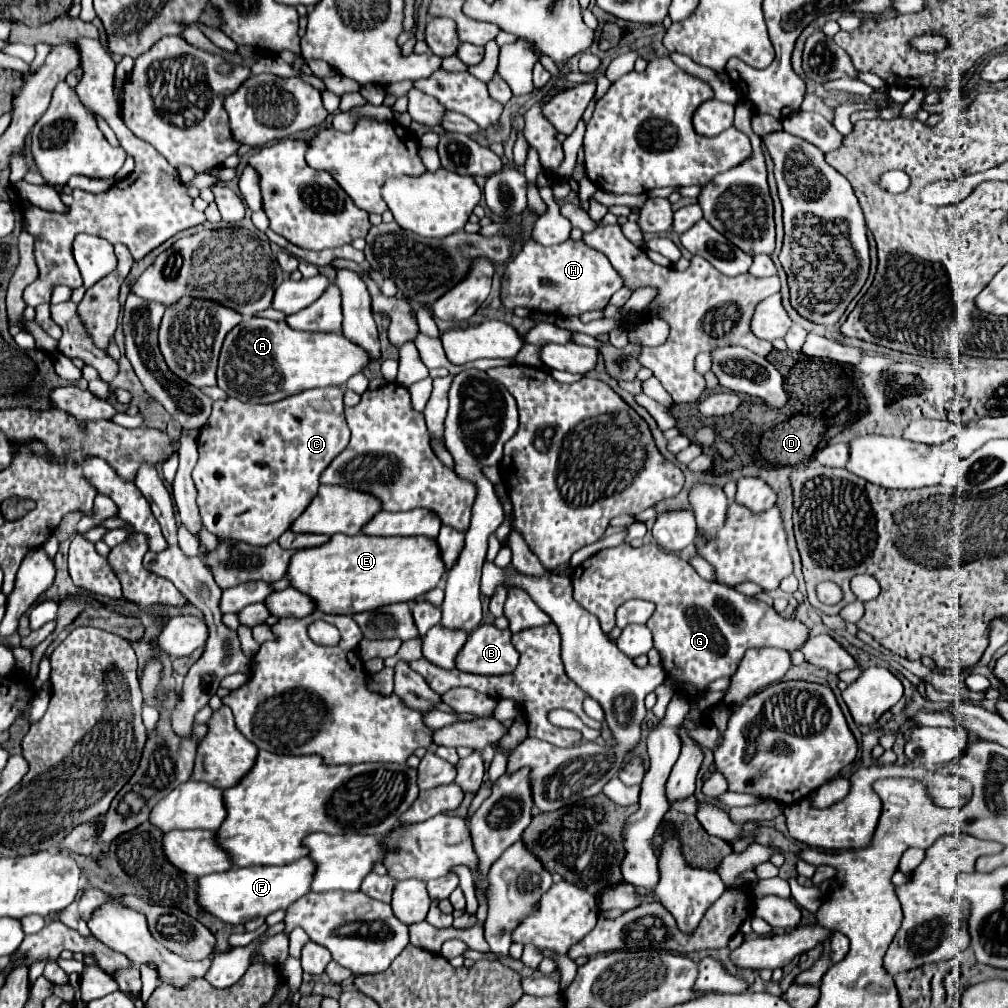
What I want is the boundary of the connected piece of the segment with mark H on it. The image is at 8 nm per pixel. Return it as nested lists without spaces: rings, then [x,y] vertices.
[[[528,239],[524,247],[514,242],[512,253],[518,255],[506,265],[502,279],[502,303],[510,309],[526,307],[530,311],[560,317],[580,315],[584,311],[606,307],[610,297],[624,285],[622,277],[616,273],[608,257],[588,247],[584,241],[568,239],[560,245],[544,247],[534,239]]]

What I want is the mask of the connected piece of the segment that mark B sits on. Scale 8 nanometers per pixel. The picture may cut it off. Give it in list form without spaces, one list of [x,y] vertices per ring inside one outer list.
[[[492,623],[478,625],[456,655],[456,669],[476,675],[512,673],[518,665],[518,651],[510,637],[510,629],[496,629]]]

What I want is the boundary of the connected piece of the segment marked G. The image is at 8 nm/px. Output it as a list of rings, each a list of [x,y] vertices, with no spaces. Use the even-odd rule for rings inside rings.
[[[624,543],[612,549],[604,549],[592,555],[590,559],[586,559],[582,565],[578,565],[572,571],[570,581],[574,589],[574,599],[580,603],[580,607],[584,607],[588,613],[598,617],[604,633],[610,633],[612,627],[616,625],[616,609],[626,599],[642,597],[642,599],[654,601],[656,611],[646,625],[654,635],[654,647],[660,651],[662,667],[666,669],[666,675],[670,679],[690,683],[688,687],[682,689],[682,693],[686,693],[688,697],[694,697],[696,693],[700,693],[714,679],[732,677],[748,647],[778,647],[792,653],[796,649],[802,649],[810,637],[810,629],[802,621],[786,619],[780,613],[776,613],[772,605],[766,605],[756,597],[744,597],[732,587],[702,579],[692,565],[688,565],[676,553],[668,553],[656,547],[654,543],[642,545],[642,547],[632,547]]]

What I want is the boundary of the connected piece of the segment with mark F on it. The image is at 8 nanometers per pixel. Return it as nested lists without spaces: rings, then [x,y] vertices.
[[[310,857],[298,859],[284,867],[254,865],[254,867],[230,869],[224,873],[214,873],[198,879],[198,901],[202,901],[202,909],[208,909],[218,919],[238,925],[256,917],[268,917],[278,909],[286,911],[296,899],[312,891],[310,885],[314,873],[316,873],[316,863]]]

